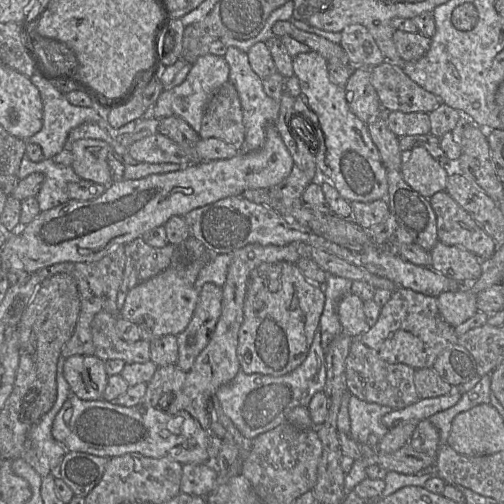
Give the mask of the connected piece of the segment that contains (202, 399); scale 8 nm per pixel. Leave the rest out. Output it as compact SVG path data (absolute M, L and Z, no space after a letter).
M249 244L235 250L230 255L231 263L222 288L222 311L214 333L208 345L197 356L191 370L186 375L182 389L176 394L175 399L160 410L168 414L176 414L180 410L187 411L207 431L210 428L210 420L207 414L209 398L215 395L219 387L233 380L240 370L237 357L238 333L244 320L244 300L250 274L265 263L287 262L296 264L301 257L296 245L263 246L260 244Z

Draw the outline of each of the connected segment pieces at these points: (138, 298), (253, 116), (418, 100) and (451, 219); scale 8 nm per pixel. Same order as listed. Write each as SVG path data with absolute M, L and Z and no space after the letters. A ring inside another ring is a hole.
M172 268L138 284L126 293L120 317L137 325L141 338L152 341L183 332L189 325L199 300L195 285L185 283Z
M230 46L226 50L224 58L229 65L229 81L238 92L243 113L245 139L239 152L253 152L260 149L264 144L266 127L270 124L276 125L280 105L278 101L270 98L264 92L262 79L252 70L247 53Z
M385 60L371 68L371 84L385 112L429 114L442 102L410 79L401 67Z
M446 191L429 198L437 221L438 240L462 247L480 260L490 259L498 243Z

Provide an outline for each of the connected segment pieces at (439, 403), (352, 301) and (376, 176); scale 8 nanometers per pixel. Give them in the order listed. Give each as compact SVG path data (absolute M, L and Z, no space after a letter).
M452 387L451 392L446 395L435 398L420 398L414 404L403 409L392 410L382 417L381 422L388 430L401 424L419 422L428 419L435 413L451 408L460 400L461 396L457 389Z
M351 292L341 298L338 304L341 333L352 338L359 338L369 328L365 320L363 303Z
M311 50L292 58L292 65L301 88L300 94L295 98L296 113L292 117L297 118L297 113L301 113L313 124L317 141L315 161L320 178L328 180L348 202L386 200L387 169L370 138L367 125L350 110L345 98L345 88L331 82L327 60Z

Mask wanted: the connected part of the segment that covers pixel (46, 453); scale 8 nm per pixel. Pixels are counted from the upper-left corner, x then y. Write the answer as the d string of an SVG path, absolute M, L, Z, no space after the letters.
M65 358L57 362L57 398L48 413L34 425L27 436L20 458L26 461L43 478L58 475L59 465L63 456L68 452L65 447L52 436L53 421L71 395L69 384L64 378Z

